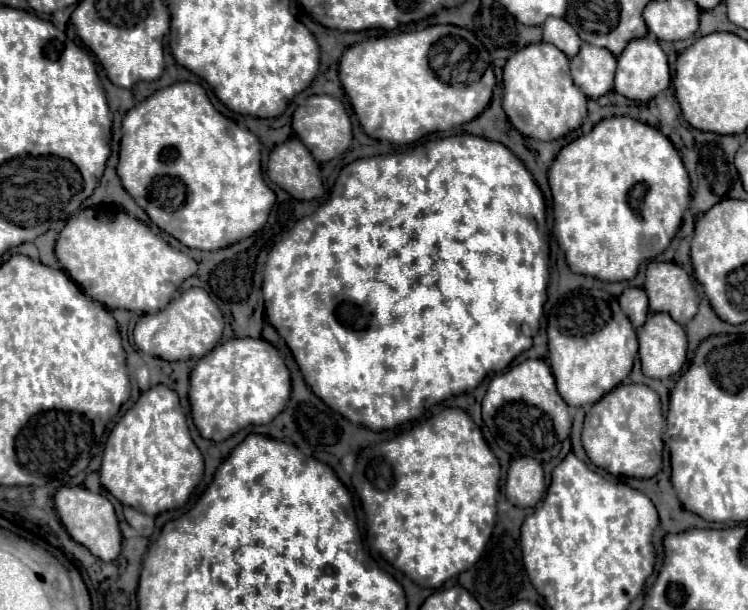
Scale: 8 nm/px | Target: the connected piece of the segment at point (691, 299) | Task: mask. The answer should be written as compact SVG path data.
M651 262L647 266L645 292L651 312L667 312L679 324L697 314L697 294L687 272L673 262Z

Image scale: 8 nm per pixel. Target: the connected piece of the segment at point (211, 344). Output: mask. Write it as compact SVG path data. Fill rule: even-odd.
M191 288L179 298L173 298L165 310L159 314L145 314L139 318L133 340L137 348L145 354L163 358L163 360L189 360L201 358L215 348L223 332L223 314L213 304L211 296L203 288Z

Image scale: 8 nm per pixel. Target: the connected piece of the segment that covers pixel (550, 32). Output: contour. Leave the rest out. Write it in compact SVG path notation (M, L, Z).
M549 18L543 24L543 42L557 46L567 58L573 58L579 52L581 38L563 18Z

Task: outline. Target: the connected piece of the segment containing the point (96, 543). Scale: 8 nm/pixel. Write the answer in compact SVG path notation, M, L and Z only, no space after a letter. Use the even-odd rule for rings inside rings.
M75 486L75 488L59 488L55 492L55 510L63 522L63 526L67 528L69 536L83 544L93 556L101 558L103 562L111 562L119 556L121 552L121 530L119 530L119 522L113 510L113 504L101 496L101 494L93 494L89 492L85 486Z

